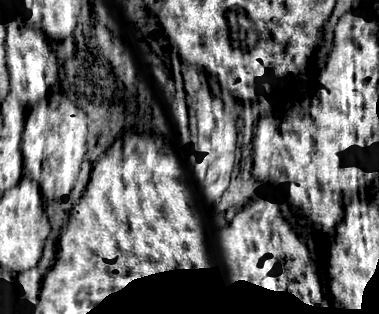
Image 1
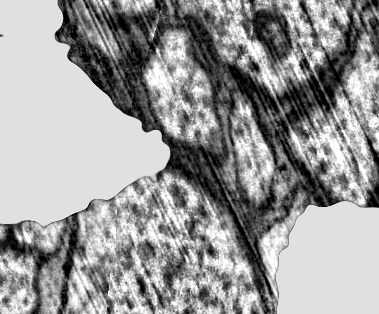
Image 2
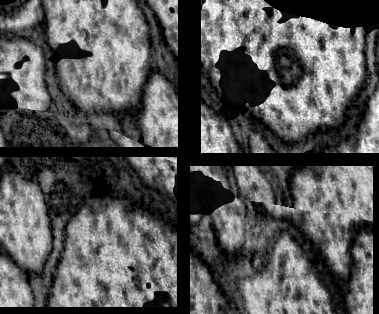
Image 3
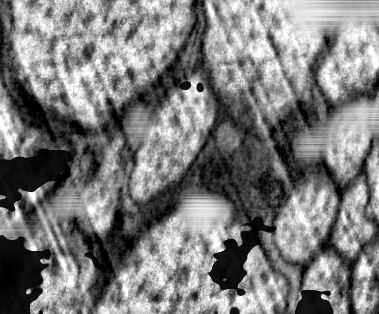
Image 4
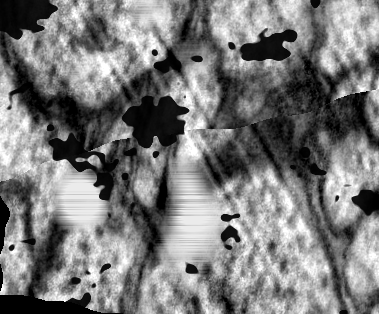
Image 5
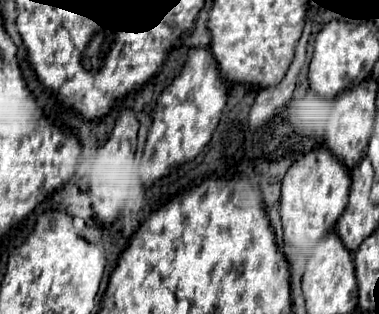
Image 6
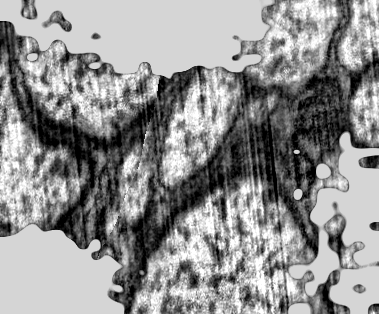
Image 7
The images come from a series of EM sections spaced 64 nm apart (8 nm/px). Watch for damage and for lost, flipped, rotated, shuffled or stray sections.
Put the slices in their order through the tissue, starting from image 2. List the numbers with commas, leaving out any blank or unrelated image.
2, 6, 1, 3, 5, 7, 4

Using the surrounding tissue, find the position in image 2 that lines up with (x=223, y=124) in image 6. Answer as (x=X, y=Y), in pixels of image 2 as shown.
(x=143, y=109)

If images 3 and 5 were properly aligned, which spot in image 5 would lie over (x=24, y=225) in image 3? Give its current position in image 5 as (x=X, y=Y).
(x=348, y=176)

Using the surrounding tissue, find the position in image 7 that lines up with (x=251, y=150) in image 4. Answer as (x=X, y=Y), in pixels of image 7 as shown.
(x=278, y=129)

